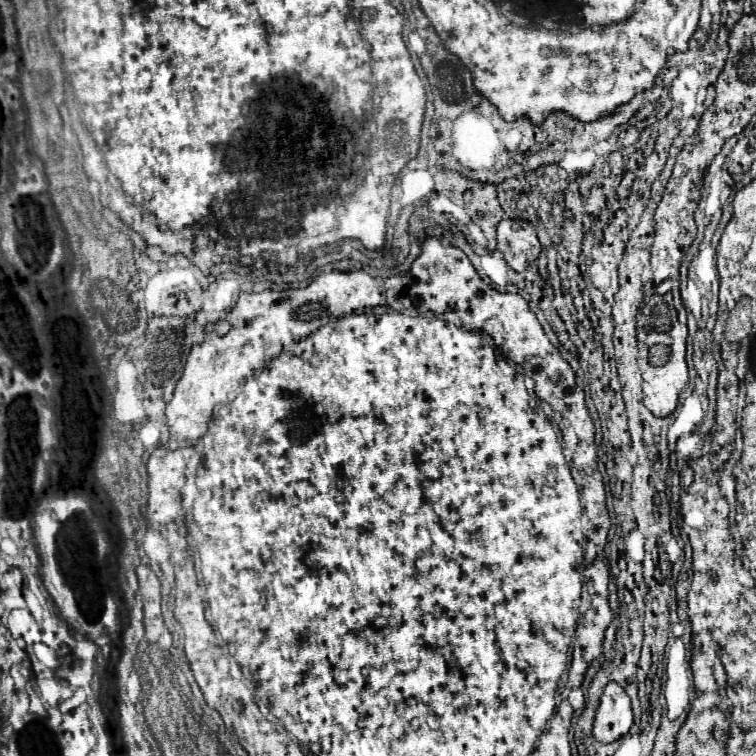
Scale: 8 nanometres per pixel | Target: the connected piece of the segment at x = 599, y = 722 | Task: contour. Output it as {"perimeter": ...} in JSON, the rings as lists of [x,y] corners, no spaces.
{"perimeter":[[[607,683],[593,721],[593,737],[601,743],[613,743],[629,733],[633,725],[631,699],[617,683]]]}

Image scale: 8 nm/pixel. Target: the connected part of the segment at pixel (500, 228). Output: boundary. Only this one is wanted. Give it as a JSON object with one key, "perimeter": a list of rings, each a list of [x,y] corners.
{"perimeter":[[[501,221],[497,225],[497,251],[503,253],[503,259],[511,269],[525,271],[541,253],[535,227],[529,221]]]}

